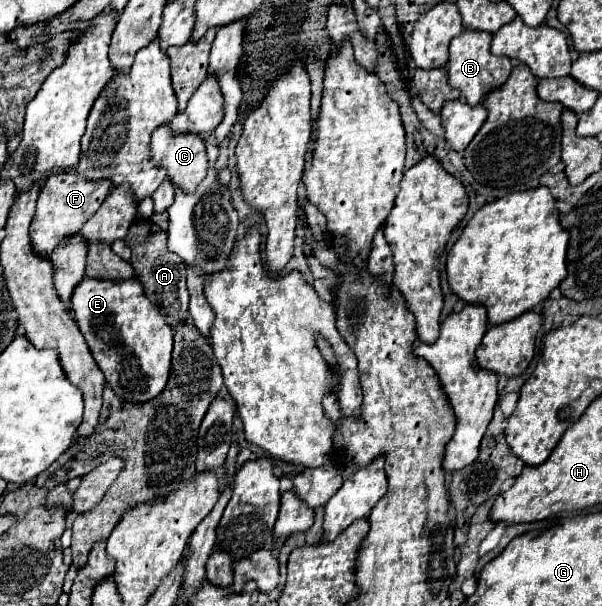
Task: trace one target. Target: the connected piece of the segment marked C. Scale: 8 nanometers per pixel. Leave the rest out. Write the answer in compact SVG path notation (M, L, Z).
M171 125L157 127L151 137L153 161L167 169L175 187L191 193L207 175L205 141L197 135L171 135Z

